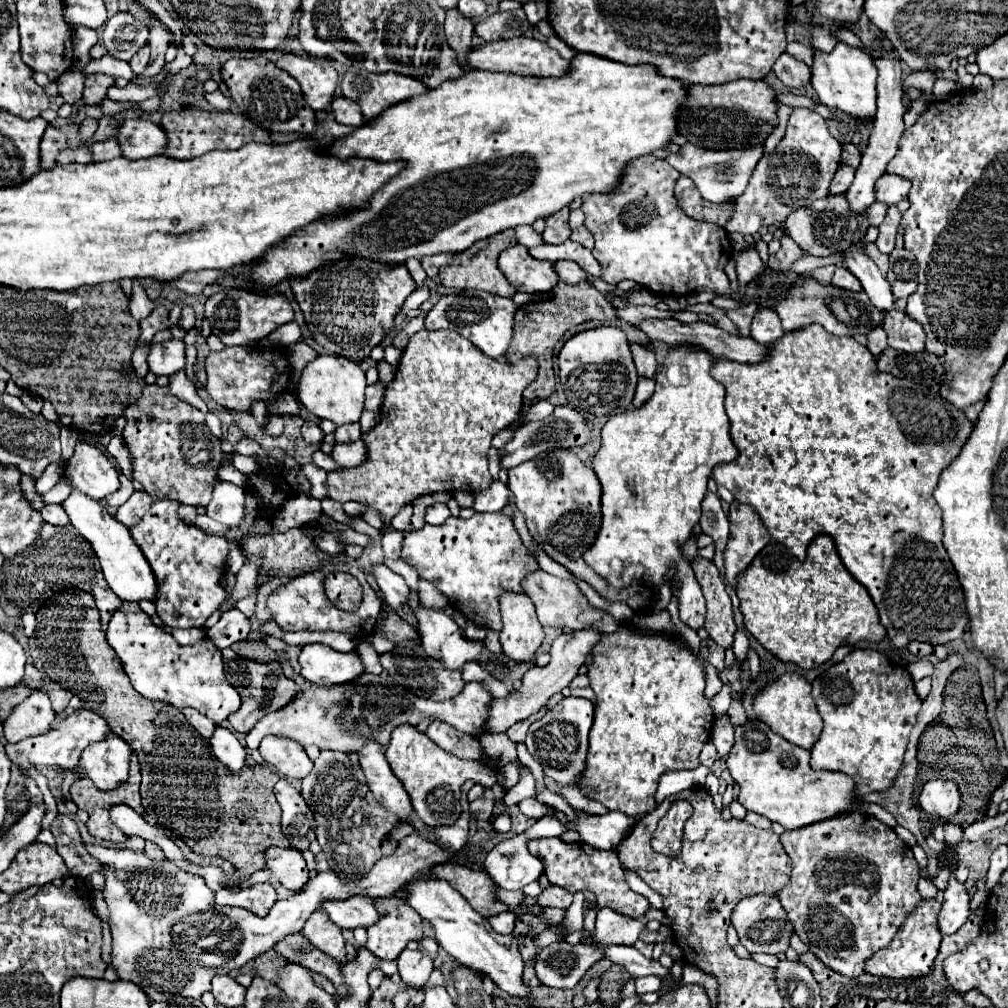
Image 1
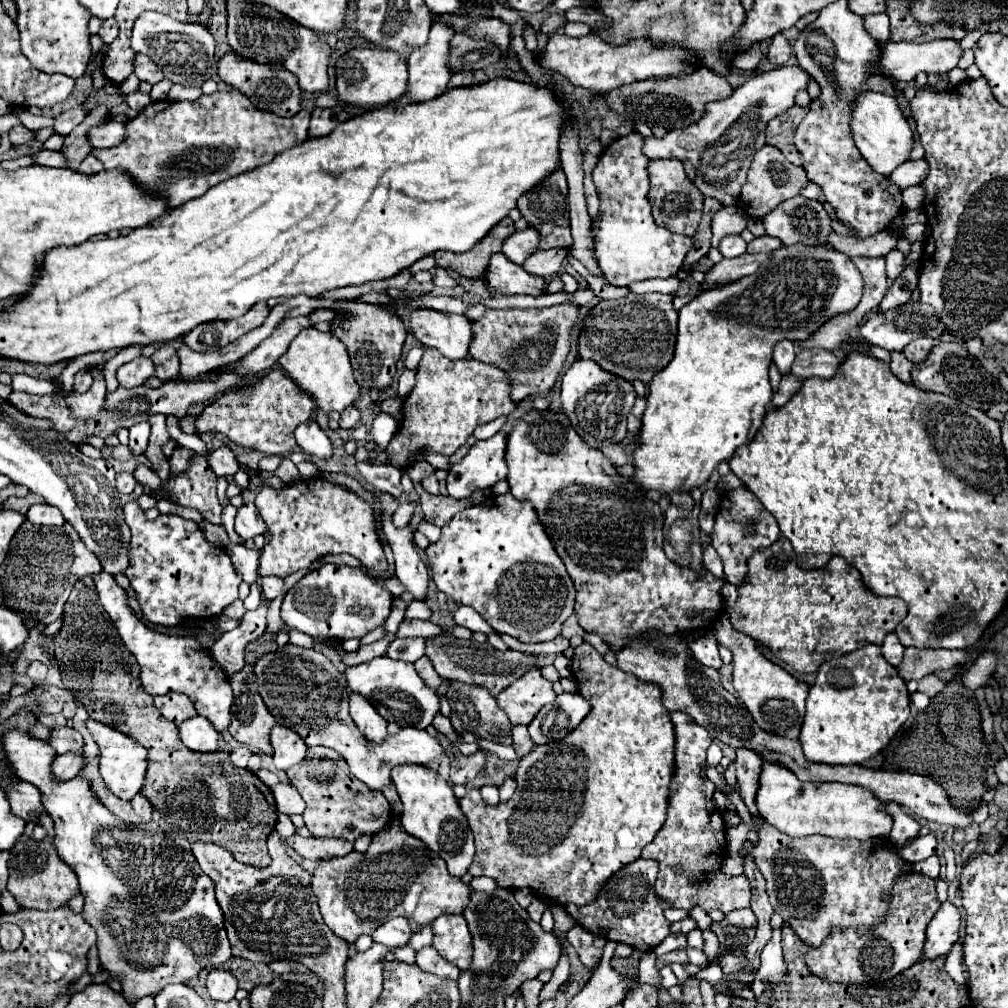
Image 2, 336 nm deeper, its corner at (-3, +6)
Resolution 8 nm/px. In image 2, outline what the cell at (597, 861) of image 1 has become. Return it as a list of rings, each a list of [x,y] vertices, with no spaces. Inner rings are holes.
[[[638,858],[620,868],[610,880],[606,880],[594,902],[586,906],[566,904],[564,908],[578,924],[582,924],[594,936],[600,936],[604,940],[624,942],[636,950],[648,952],[650,948],[656,948],[670,934],[668,928],[670,924],[662,914],[662,902],[658,900],[658,896],[654,896],[656,874],[658,874],[658,862]]]

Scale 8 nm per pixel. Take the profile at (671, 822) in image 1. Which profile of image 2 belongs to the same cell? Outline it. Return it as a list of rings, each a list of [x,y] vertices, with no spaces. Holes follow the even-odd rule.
[[[582,642],[574,650],[570,668],[578,682],[578,692],[592,706],[590,714],[564,740],[536,746],[520,760],[518,788],[508,802],[488,806],[482,802],[478,790],[470,790],[460,798],[460,808],[476,838],[476,856],[468,870],[472,876],[490,876],[508,890],[528,886],[558,904],[588,904],[616,870],[640,858],[642,848],[662,828],[668,812],[668,786],[676,770],[676,740],[674,724],[662,704],[662,688],[658,684],[644,684],[634,674],[622,672],[618,666],[606,662],[588,642]]]

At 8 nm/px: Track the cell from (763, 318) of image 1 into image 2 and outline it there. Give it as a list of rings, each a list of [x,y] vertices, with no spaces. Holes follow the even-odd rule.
[[[780,340],[774,346],[774,362],[780,370],[780,374],[788,374],[790,372],[790,364],[794,362],[794,342],[792,340]]]

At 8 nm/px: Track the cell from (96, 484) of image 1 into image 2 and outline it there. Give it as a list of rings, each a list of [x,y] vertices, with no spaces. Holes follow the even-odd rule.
[[[118,474],[118,480],[116,480],[118,492],[122,492],[122,494],[132,494],[132,492],[134,492],[134,486],[136,486],[136,480],[134,480],[132,474]]]

